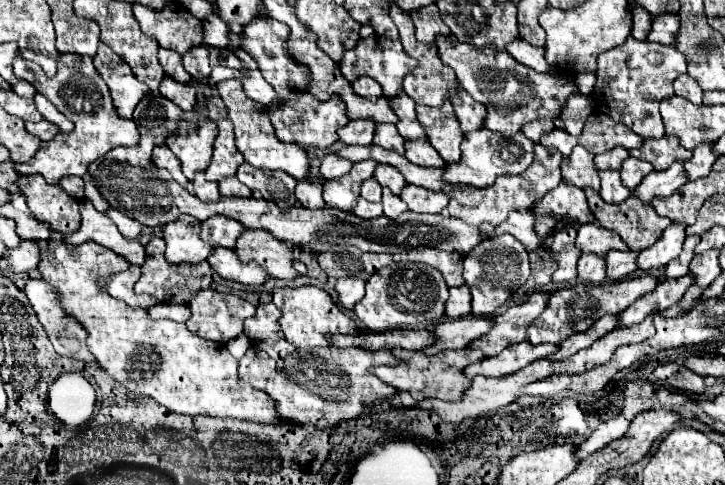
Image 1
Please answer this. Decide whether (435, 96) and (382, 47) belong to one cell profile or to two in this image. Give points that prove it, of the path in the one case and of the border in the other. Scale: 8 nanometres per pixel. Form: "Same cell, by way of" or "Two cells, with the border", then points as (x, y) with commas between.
Two cells, with the border (399, 39), (405, 52), (418, 62), (417, 67), (403, 78), (402, 91)

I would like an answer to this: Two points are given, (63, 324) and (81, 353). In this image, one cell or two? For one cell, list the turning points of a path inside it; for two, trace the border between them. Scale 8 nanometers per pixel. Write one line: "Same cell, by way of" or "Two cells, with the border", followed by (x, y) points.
Same cell, by way of (82, 337)

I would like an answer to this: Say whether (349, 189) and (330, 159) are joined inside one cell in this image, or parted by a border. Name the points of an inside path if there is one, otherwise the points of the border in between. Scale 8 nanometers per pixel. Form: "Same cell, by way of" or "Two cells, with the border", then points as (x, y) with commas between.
Two cells, with the border (322, 182), (344, 176), (351, 170), (354, 163)

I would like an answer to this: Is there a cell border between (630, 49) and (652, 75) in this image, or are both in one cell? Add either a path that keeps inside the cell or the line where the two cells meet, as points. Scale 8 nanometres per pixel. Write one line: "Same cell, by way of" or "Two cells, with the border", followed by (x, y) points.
Same cell, by way of (637, 52), (641, 60)

